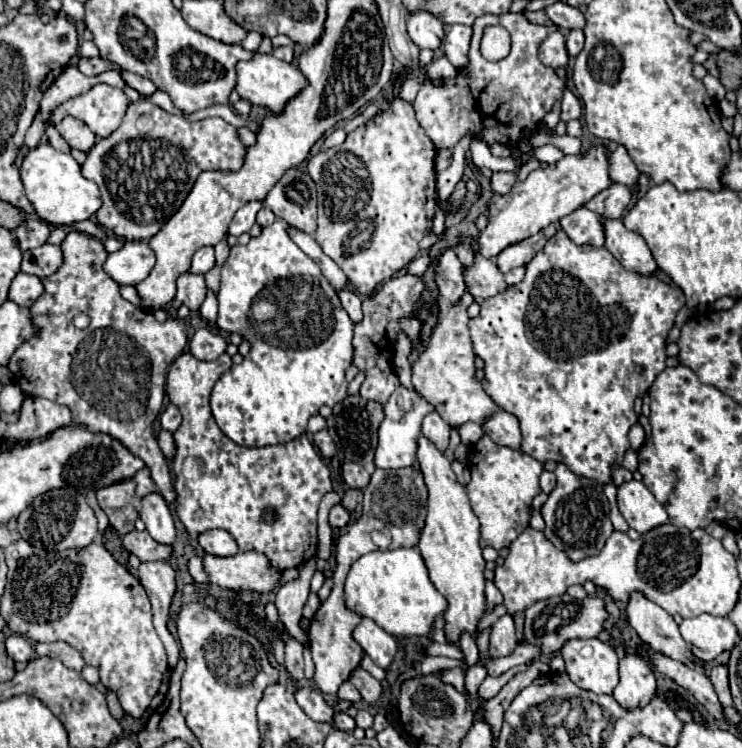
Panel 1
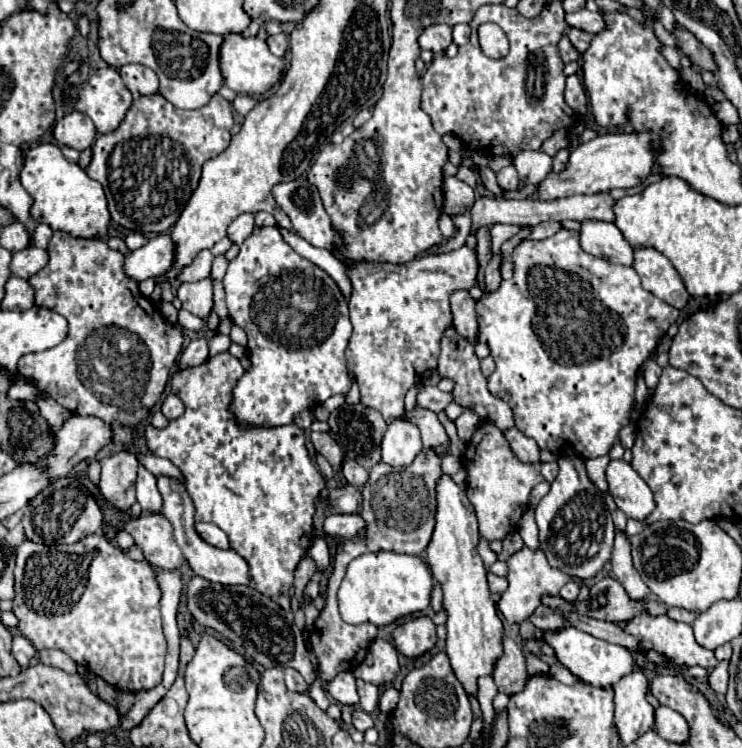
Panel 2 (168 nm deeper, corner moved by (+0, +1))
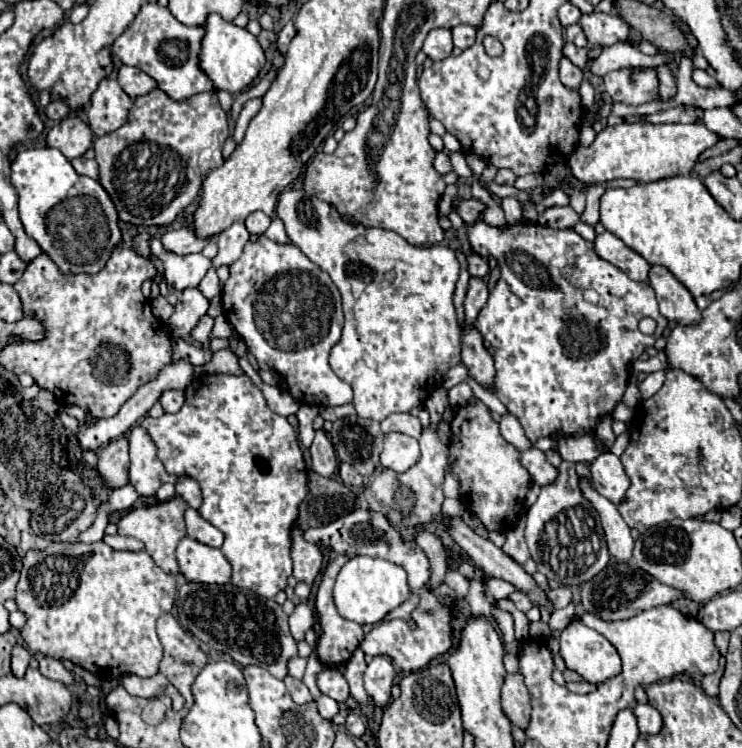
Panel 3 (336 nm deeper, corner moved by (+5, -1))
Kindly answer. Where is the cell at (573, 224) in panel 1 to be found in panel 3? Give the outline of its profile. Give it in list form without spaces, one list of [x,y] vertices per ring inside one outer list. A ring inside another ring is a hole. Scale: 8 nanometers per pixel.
[[[605,231],[603,235],[597,235],[595,239],[595,251],[601,255],[601,259],[613,263],[621,271],[625,271],[633,281],[649,281],[649,269],[651,265],[633,249],[629,249],[619,237]]]

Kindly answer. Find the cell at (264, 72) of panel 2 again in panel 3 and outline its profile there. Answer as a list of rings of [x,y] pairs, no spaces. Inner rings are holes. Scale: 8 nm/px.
[[[217,13],[207,15],[203,29],[205,37],[201,41],[201,53],[199,53],[201,71],[213,81],[215,91],[223,89],[231,95],[237,95],[239,91],[243,91],[247,85],[253,83],[253,79],[265,65],[265,53],[257,43],[257,37],[251,35],[247,29],[221,19],[221,15]]]

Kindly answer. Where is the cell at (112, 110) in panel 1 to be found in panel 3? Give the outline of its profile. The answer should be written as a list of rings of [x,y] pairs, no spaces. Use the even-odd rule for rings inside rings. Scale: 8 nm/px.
[[[103,79],[87,109],[91,131],[101,137],[119,129],[127,121],[131,107],[133,99],[121,89],[121,85],[115,79]]]

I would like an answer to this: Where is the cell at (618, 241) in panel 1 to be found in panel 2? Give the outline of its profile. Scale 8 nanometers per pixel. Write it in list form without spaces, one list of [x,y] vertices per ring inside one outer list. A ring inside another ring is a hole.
[[[632,247],[634,263],[632,269],[640,275],[642,287],[662,301],[670,301],[670,305],[682,309],[688,301],[686,287],[672,267],[672,263],[654,247]]]

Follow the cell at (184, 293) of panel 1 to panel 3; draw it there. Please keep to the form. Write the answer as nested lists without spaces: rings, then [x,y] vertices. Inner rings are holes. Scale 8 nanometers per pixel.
[[[185,289],[179,295],[175,311],[167,321],[171,337],[191,335],[191,331],[197,327],[197,323],[207,313],[207,309],[209,309],[209,301],[201,295],[199,289]]]

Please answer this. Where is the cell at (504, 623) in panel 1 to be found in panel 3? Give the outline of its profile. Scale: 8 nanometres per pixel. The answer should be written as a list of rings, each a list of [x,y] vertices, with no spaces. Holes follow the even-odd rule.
[[[505,655],[503,659],[507,675],[505,675],[505,685],[501,689],[501,703],[505,715],[511,719],[513,725],[527,729],[529,717],[531,717],[531,703],[529,703],[529,693],[527,687],[517,671],[517,657],[515,655]]]

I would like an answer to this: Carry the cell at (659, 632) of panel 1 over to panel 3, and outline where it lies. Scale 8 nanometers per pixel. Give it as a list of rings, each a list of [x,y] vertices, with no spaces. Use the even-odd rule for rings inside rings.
[[[579,477],[579,487],[581,487],[583,497],[597,509],[597,513],[601,517],[601,525],[603,525],[603,531],[607,537],[609,553],[617,561],[629,561],[631,551],[633,551],[633,537],[629,533],[631,531],[629,525],[621,519],[617,507],[609,499],[605,499],[603,495],[599,495],[587,477]]]

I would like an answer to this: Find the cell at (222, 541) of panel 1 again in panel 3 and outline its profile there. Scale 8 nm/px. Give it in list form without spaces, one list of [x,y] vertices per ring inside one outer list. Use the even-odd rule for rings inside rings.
[[[189,507],[185,511],[185,523],[187,523],[187,537],[191,537],[203,545],[209,545],[209,547],[223,545],[223,533],[209,521],[205,521],[195,509]]]

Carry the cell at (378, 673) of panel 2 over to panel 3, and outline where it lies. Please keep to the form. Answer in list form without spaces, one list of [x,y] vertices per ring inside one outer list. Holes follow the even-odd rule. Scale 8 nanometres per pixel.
[[[379,655],[365,669],[365,691],[377,707],[385,707],[391,701],[391,685],[395,679],[391,659]]]

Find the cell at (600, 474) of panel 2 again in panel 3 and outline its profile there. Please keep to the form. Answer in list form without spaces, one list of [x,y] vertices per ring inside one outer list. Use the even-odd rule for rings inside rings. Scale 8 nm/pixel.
[[[581,435],[579,439],[573,439],[573,437],[563,437],[559,441],[559,453],[563,459],[567,461],[585,461],[585,463],[591,463],[599,451],[595,449],[595,443],[589,435]]]

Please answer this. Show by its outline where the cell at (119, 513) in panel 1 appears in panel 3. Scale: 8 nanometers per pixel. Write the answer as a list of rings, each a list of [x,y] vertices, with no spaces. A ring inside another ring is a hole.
[[[125,437],[113,439],[99,449],[97,471],[111,489],[129,483],[129,441]]]

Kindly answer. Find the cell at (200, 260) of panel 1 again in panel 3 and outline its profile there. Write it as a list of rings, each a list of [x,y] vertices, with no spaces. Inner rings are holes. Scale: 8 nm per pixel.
[[[157,237],[151,241],[151,251],[167,267],[167,285],[171,285],[177,291],[197,287],[199,281],[205,277],[207,269],[211,267],[211,261],[205,259],[201,253],[175,255],[175,253],[167,251],[161,245],[161,239],[157,239]]]

